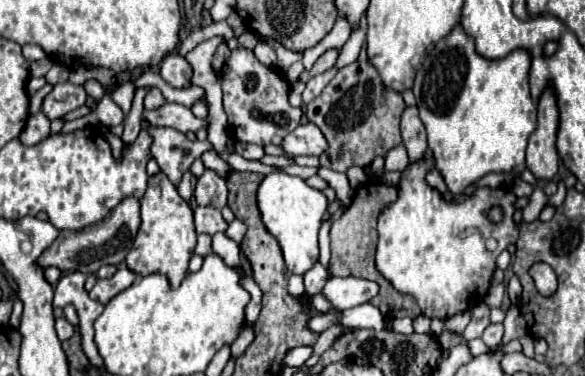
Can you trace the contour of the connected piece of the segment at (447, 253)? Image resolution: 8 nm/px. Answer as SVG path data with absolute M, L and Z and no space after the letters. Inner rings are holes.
M422 158L402 172L398 200L378 218L380 240L376 268L396 292L412 296L424 316L446 320L474 308L486 298L490 278L496 270L496 256L518 240L518 228L512 220L516 196L504 188L478 188L462 204L446 202L436 188L426 184L426 172L432 166L434 162L430 158ZM492 206L500 206L504 212L504 218L498 224L488 218ZM468 228L472 228L472 234L462 238ZM486 238L498 240L498 254L486 250Z

